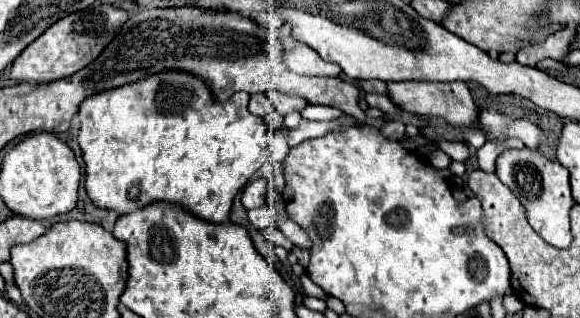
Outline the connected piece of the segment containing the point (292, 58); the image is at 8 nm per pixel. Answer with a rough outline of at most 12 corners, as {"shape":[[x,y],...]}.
{"shape":[[290,25],[276,33],[284,65],[300,75],[338,77],[340,67],[290,37]]}

